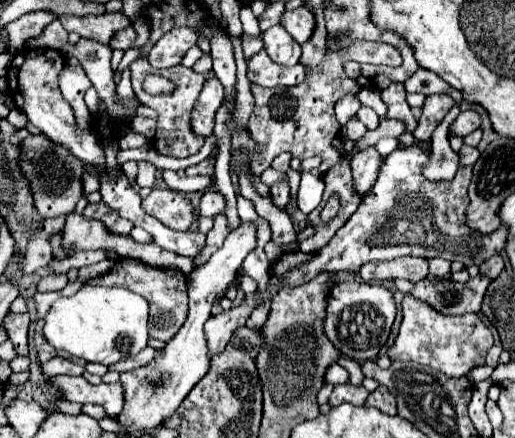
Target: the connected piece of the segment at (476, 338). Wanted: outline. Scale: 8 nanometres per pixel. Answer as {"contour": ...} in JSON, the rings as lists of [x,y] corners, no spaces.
{"contour":[[[411,295],[403,297],[401,307],[403,307],[403,321],[399,327],[399,335],[393,347],[387,351],[391,361],[401,363],[415,361],[421,365],[429,365],[431,369],[445,373],[447,377],[467,375],[473,367],[485,363],[485,355],[493,345],[493,335],[479,319],[479,315],[469,313],[461,317],[447,317],[435,313],[435,309],[423,305],[421,301],[415,301]]]}

